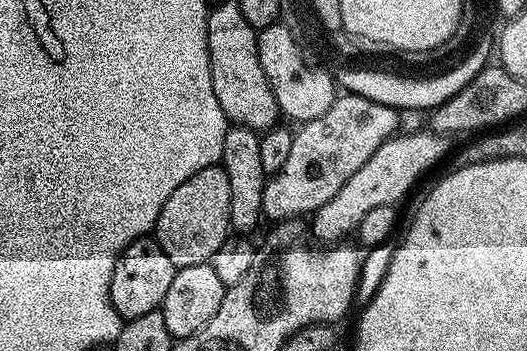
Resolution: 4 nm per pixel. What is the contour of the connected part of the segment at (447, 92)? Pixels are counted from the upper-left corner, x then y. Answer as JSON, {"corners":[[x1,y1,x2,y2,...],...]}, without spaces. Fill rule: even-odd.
{"corners":[[487,34,481,35,475,48,466,56,465,60,441,76,411,78,373,68,339,68,334,70,333,77,336,85,346,93,363,96,365,99,374,100,379,104,387,104,400,112,406,112,406,110,424,110,427,112,447,102,461,88,471,82,473,76,490,61,489,54,491,52,492,55,494,42,492,35,491,37]]}

